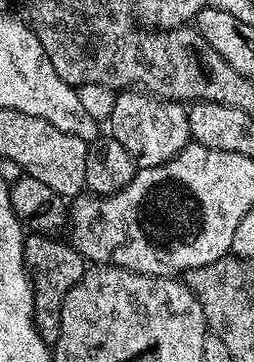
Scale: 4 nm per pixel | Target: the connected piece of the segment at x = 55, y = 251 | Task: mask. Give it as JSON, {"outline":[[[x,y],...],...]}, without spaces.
{"outline":[[[30,232],[25,239],[23,255],[25,256],[25,270],[31,274],[33,282],[33,318],[37,324],[37,330],[46,343],[52,343],[59,339],[59,327],[61,326],[61,312],[63,311],[63,299],[75,283],[85,274],[87,262],[68,240],[57,241],[56,236],[44,233]]]}

